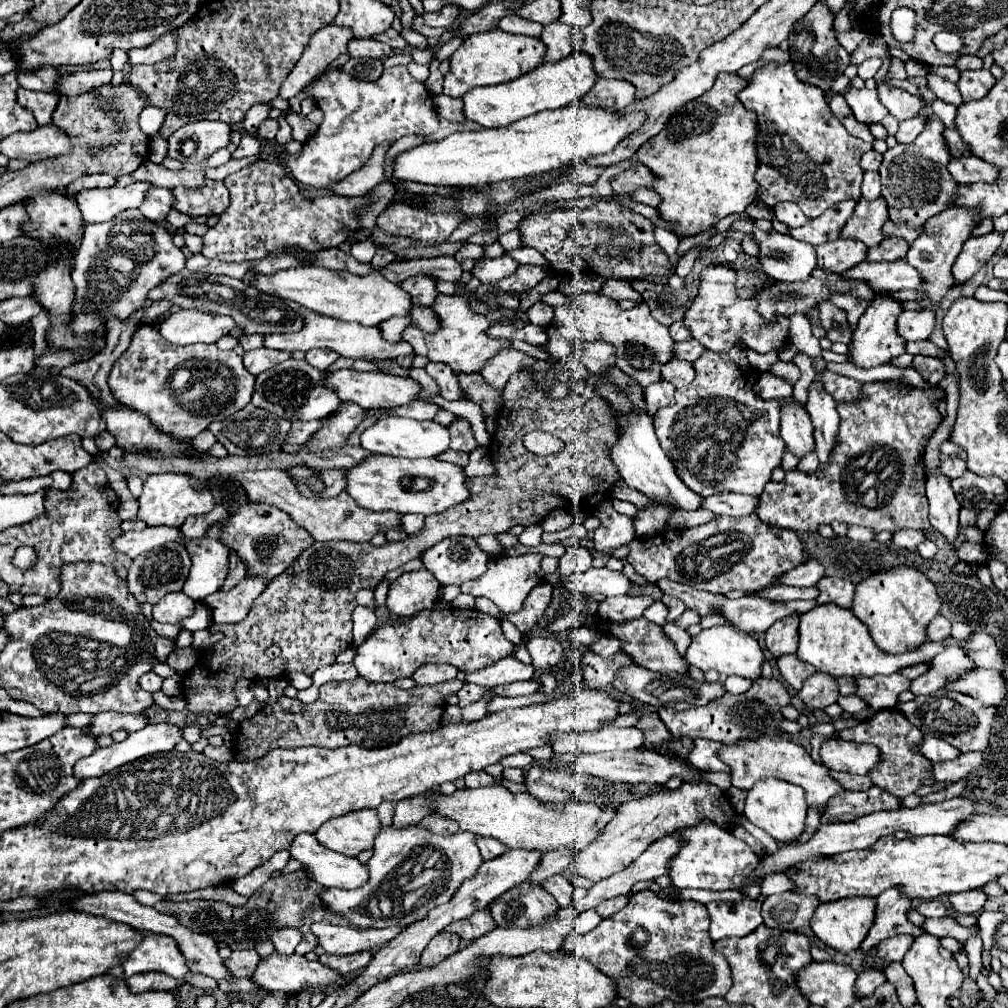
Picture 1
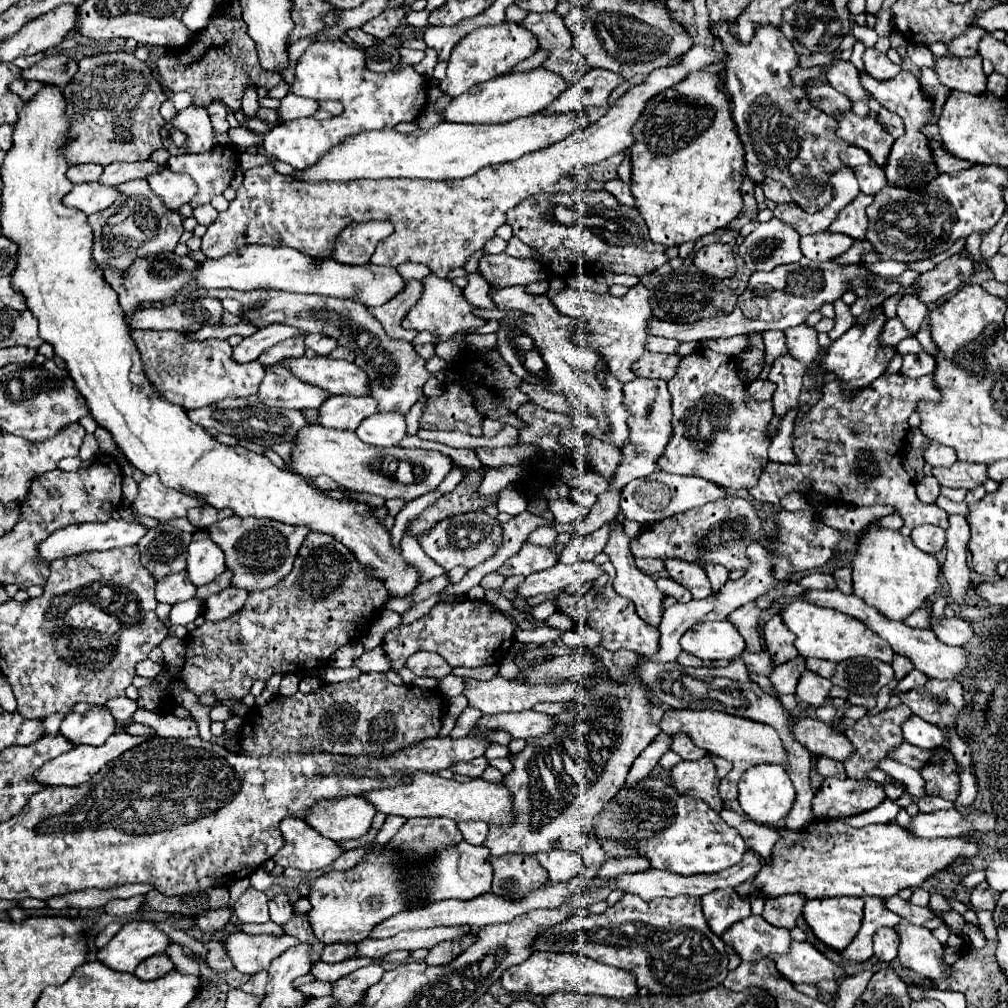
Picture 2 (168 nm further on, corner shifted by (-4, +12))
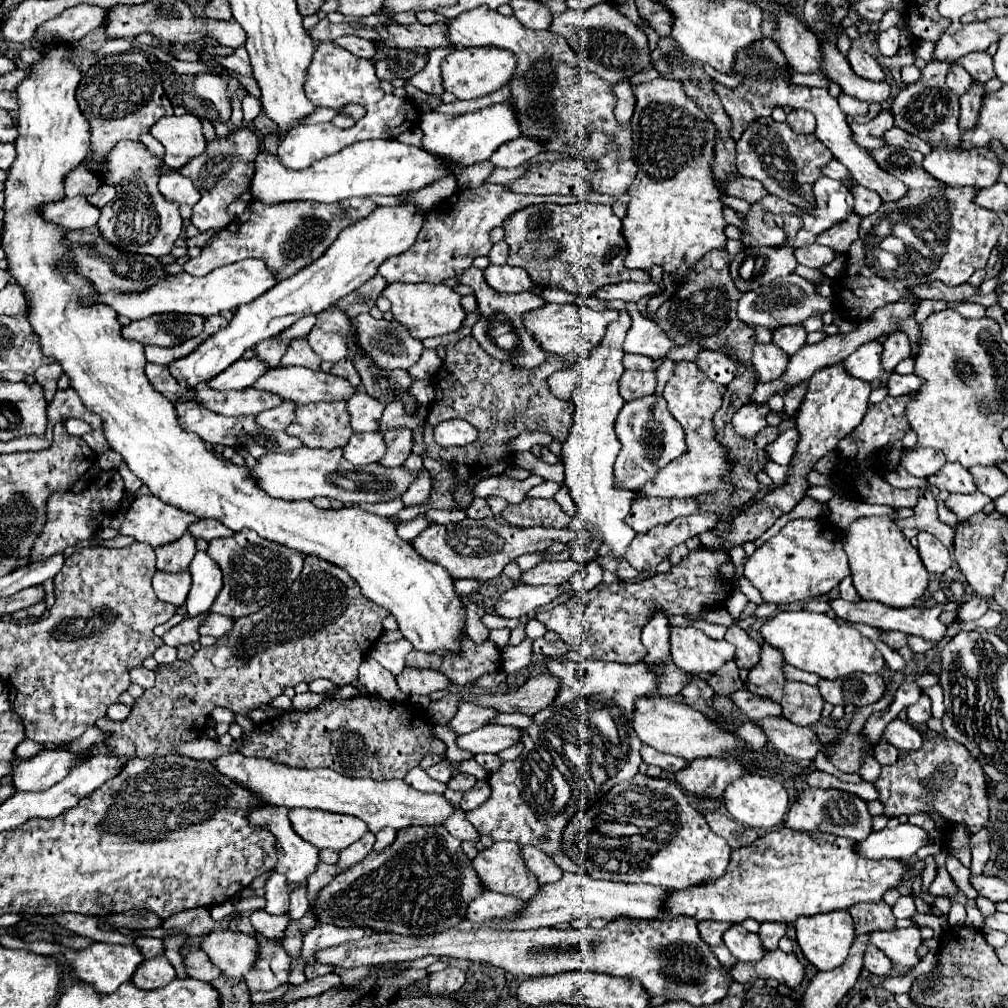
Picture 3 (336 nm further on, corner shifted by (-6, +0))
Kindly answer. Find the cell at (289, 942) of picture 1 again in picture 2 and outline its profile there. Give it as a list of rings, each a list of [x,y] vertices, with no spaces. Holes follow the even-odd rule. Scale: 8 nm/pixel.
[[[277,894],[269,900],[269,914],[271,914],[271,920],[275,924],[287,924],[291,918],[293,918],[293,906],[289,902],[289,896],[287,894]]]

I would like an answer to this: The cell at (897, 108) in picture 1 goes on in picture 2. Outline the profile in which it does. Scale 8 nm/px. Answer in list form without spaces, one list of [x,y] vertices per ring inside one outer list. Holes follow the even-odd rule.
[[[867,48],[863,60],[865,60],[865,72],[877,80],[891,80],[897,74],[897,64],[893,64],[885,54],[873,48]]]

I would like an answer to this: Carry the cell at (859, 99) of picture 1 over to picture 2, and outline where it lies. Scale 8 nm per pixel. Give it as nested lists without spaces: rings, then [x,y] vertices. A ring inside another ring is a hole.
[[[837,60],[835,64],[831,64],[825,72],[829,84],[837,88],[841,94],[845,94],[849,100],[869,102],[873,98],[871,94],[867,94],[867,90],[863,90],[863,84],[859,82],[859,74],[861,72],[851,62],[843,62],[843,60]]]

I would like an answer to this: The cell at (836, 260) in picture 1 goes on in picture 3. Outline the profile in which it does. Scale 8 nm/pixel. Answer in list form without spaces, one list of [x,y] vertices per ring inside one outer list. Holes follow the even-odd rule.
[[[813,244],[813,246],[801,246],[795,250],[795,258],[799,264],[809,266],[809,268],[821,268],[825,264],[829,264],[835,258],[833,248],[829,246],[821,246],[821,244]]]

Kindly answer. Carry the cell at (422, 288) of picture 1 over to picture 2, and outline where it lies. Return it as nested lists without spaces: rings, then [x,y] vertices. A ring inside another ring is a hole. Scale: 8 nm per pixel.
[[[409,280],[403,294],[397,294],[393,300],[389,300],[387,304],[383,304],[379,308],[369,308],[369,312],[383,324],[385,332],[391,338],[411,342],[417,336],[417,332],[405,330],[401,326],[401,320],[407,316],[407,310],[411,310],[411,306],[415,306],[415,302],[421,298],[421,294],[423,294],[423,282],[421,280]]]

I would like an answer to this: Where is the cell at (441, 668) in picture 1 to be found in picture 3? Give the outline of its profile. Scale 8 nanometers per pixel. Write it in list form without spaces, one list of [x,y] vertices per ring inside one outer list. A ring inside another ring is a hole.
[[[407,666],[401,674],[397,674],[397,686],[401,688],[403,694],[413,696],[413,694],[433,694],[437,690],[445,690],[449,686],[449,678],[437,670],[421,670],[421,668],[411,668]]]

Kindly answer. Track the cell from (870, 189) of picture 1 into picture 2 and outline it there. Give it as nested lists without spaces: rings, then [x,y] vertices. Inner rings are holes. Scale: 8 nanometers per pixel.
[[[875,164],[857,166],[853,172],[855,172],[857,180],[859,180],[861,192],[865,192],[865,194],[877,194],[877,192],[881,192],[883,188],[889,186],[881,166],[875,166]]]

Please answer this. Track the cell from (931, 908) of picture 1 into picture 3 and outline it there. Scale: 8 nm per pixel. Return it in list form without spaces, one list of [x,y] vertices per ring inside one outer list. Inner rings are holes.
[[[901,896],[893,906],[893,916],[895,918],[911,918],[917,910],[915,910],[915,904],[913,904],[913,896]]]

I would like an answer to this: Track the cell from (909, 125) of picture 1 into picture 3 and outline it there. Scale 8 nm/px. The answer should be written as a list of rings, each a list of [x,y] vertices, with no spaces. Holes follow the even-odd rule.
[[[881,108],[881,112],[865,122],[865,124],[857,124],[857,122],[851,122],[851,130],[853,130],[853,140],[857,144],[861,144],[863,148],[867,150],[873,150],[873,148],[879,148],[879,146],[885,146],[885,142],[881,140],[883,132],[889,130],[893,126],[893,116],[887,108]]]

